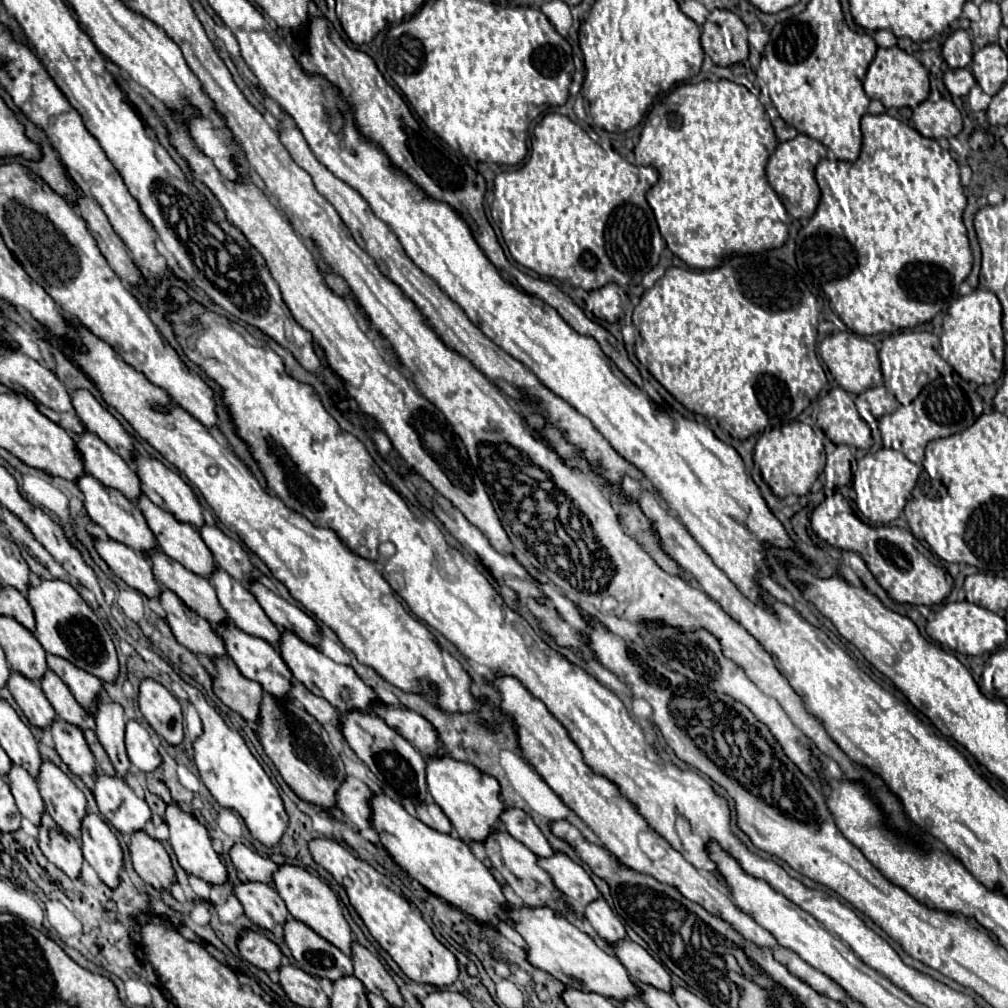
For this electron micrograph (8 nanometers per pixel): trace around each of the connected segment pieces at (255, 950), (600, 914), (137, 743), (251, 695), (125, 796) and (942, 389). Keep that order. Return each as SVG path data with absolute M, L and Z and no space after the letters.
M253 930L241 932L237 940L237 948L247 962L251 962L261 970L277 970L281 966L281 958L283 958L281 950L271 940L267 940L265 936Z
M603 898L595 900L595 904L589 904L585 910L585 918L591 922L599 938L605 942L605 946L613 948L619 940L627 938L625 926L621 924L619 916L613 914L613 910L607 906Z
M135 720L127 722L125 746L131 764L141 772L153 772L161 764L161 756L151 742L149 732Z
M219 658L213 664L219 672L213 680L215 696L241 718L257 724L263 700L261 684L255 680L247 680L229 658Z
M97 770L97 774L95 774L95 786L93 786L91 792L93 792L95 800L97 800L99 812L101 812L119 832L133 834L135 830L143 830L143 828L145 828L145 822L151 818L151 810L149 810L147 802L141 800L121 778L115 778L115 776L109 776L109 774L103 774L101 770Z
M939 376L919 392L919 396L909 406L899 406L893 414L879 418L879 432L883 436L883 446L905 454L911 462L923 462L923 450L927 442L945 438L969 428L983 414L983 398L975 392L971 382L959 376Z

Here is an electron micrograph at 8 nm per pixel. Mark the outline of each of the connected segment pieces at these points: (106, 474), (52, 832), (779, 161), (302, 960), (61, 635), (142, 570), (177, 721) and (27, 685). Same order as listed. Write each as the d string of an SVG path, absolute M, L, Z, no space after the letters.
M85 432L77 438L77 448L83 456L85 472L95 476L103 486L117 488L123 496L137 502L141 492L141 480L133 466L117 456L99 436Z
M45 812L39 826L39 848L41 852L67 876L77 878L81 874L81 846L71 834L63 834L61 828L57 828L55 820Z
M797 134L791 140L779 142L775 152L771 154L771 158L767 162L767 180L791 216L795 216L795 218L813 216L819 196L821 196L819 186L815 182L815 166L821 158L825 158L825 154L827 154L827 148L819 140L809 138L807 134Z
M289 918L283 924L283 936L297 966L303 968L307 974L329 980L353 974L351 958L331 942L321 938L305 922Z
M41 580L39 586L29 584L27 600L35 614L35 638L45 652L71 660L75 666L95 674L101 680L113 682L119 672L115 646L95 612L85 604L79 592L63 580Z
M95 538L95 546L97 546L97 552L101 554L101 558L109 564L109 568L121 580L125 580L131 588L137 588L139 592L143 592L147 598L159 600L161 586L153 576L151 562L143 554L139 554L139 552L131 550L129 546L115 542L115 540L103 542L103 540Z
M153 678L141 680L139 708L151 728L169 744L179 744L183 740L181 706L163 684L155 682Z
M11 672L7 688L31 724L45 728L55 720L55 710L35 680L25 678L19 672Z

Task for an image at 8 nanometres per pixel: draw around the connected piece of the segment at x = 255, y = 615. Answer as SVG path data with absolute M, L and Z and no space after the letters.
M217 568L213 574L213 586L217 590L217 598L221 606L227 610L229 618L235 626L255 638L267 640L271 646L279 648L279 640L283 636L281 628L277 628L269 616L263 612L257 598L249 592L247 586L239 584L235 578L227 576L223 568Z

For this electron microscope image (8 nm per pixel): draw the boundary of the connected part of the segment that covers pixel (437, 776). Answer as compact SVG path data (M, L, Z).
M449 754L443 758L431 758L427 762L427 786L435 802L441 806L445 816L451 820L459 838L465 842L485 842L489 834L497 832L505 802L501 798L499 782L487 774L481 774L467 762L459 762Z

